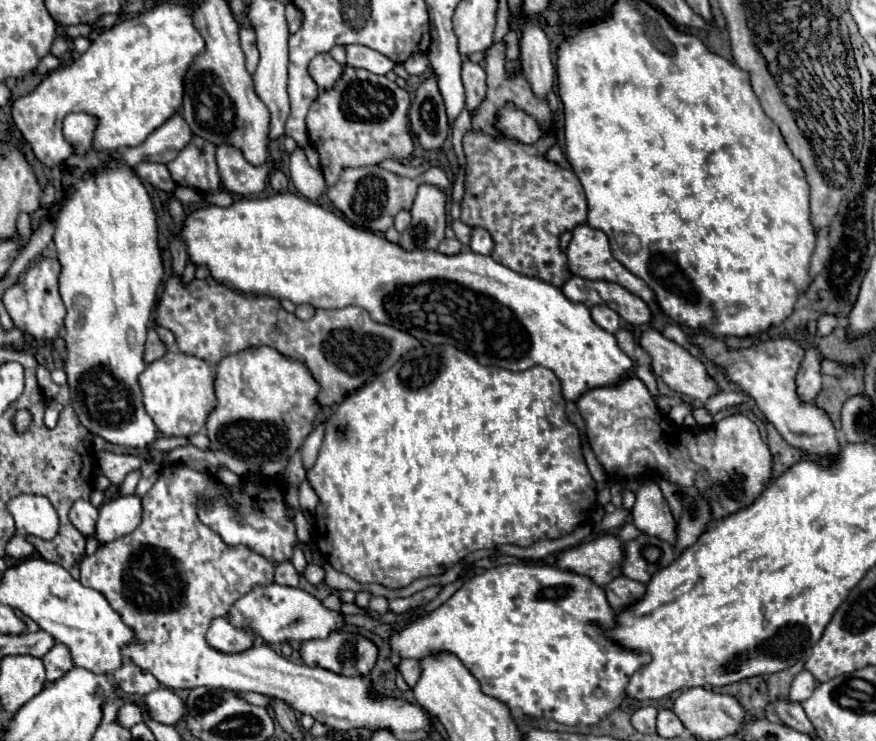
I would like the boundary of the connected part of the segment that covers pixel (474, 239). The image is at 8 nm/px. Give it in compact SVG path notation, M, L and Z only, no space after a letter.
M472 227L468 247L470 247L474 253L480 253L480 255L490 255L490 253L492 253L492 249L494 249L492 235L490 235L486 229L482 229L482 227Z

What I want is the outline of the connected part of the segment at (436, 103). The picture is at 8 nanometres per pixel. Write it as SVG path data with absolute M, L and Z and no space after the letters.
M434 75L418 87L408 117L410 131L416 135L416 141L424 151L438 151L444 145L450 135L450 127Z

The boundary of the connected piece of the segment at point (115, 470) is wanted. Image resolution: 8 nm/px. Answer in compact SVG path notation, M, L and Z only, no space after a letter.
M100 451L98 453L98 467L100 473L104 473L114 487L120 487L124 477L136 469L140 469L142 459L134 457L134 455L118 455L118 453L110 453L110 451Z

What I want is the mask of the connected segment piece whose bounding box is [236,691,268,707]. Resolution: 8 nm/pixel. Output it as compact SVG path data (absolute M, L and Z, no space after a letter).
M238 691L236 695L238 695L240 699L244 699L244 701L252 703L252 705L262 705L262 707L268 707L268 697L266 697L266 695L260 695L260 693L242 693L242 691Z

